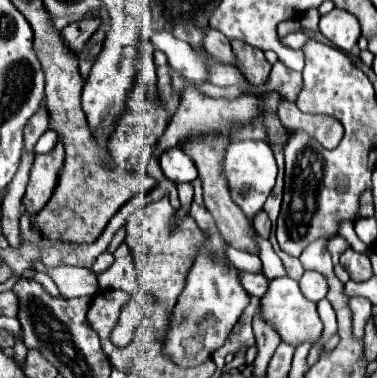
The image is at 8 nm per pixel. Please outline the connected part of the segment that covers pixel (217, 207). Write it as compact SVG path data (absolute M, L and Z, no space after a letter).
M215 136L215 140L191 140L191 144L183 144L181 150L195 162L195 166L199 170L199 178L203 182L203 202L205 202L205 208L215 218L215 224L217 224L217 230L221 232L221 236L231 246L245 250L245 252L251 252L251 254L257 254L257 244L249 234L247 218L239 210L239 206L231 200L227 180L223 176L223 148L227 148L229 142L231 142L229 136Z

